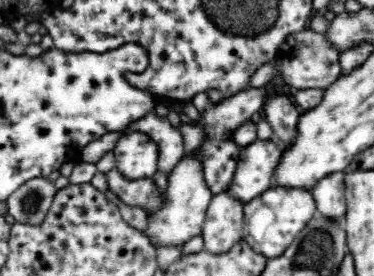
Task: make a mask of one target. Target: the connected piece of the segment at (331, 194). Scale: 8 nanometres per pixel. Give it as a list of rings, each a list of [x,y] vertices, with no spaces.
[[[333,172],[320,178],[311,189],[317,212],[336,221],[345,220],[346,215],[344,174]]]

